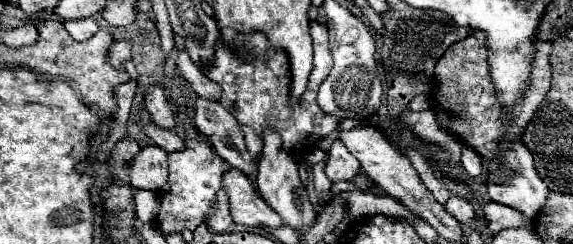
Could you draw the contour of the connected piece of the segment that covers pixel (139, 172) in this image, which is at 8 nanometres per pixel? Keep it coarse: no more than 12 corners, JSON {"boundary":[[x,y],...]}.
{"boundary":[[146,146],[130,166],[132,188],[158,192],[168,154]]}

